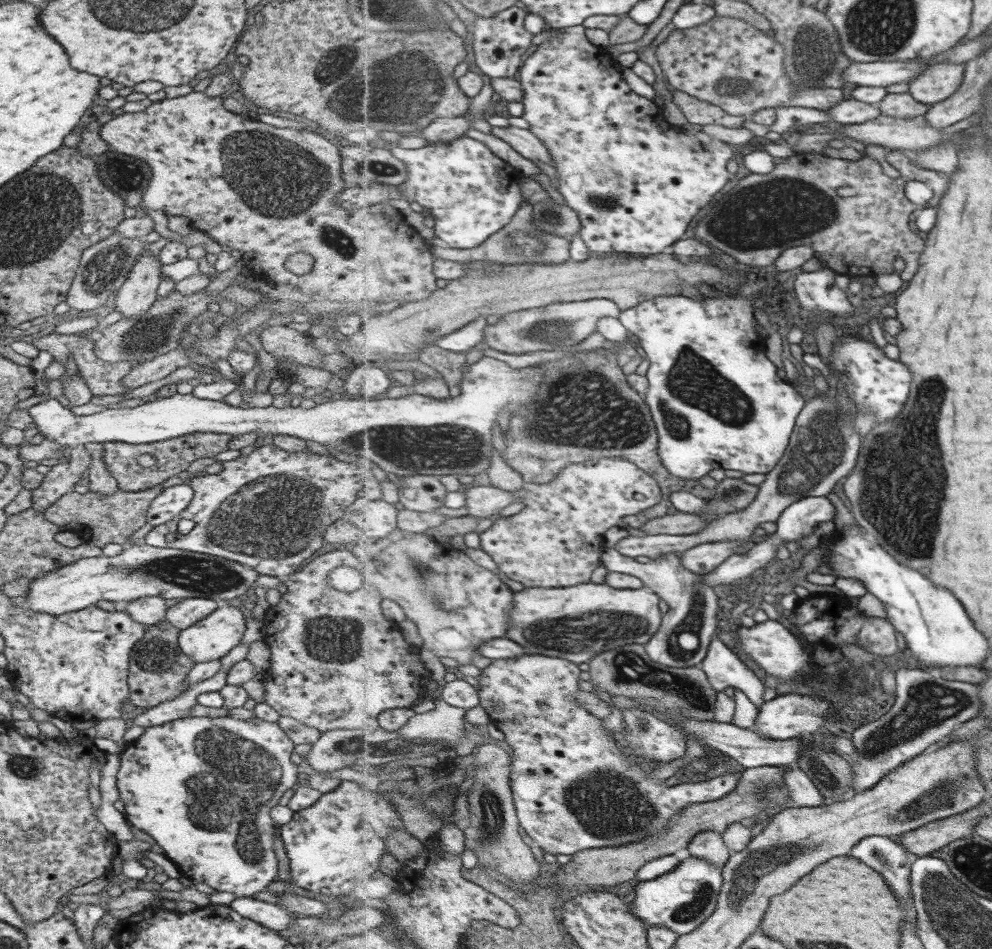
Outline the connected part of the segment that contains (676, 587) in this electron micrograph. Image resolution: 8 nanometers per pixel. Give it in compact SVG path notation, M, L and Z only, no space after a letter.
M608 547L603 556L604 565L612 572L623 572L641 578L646 586L660 594L662 600L670 606L665 614L661 632L654 636L645 649L650 658L660 665L672 668L690 668L701 666L709 655L710 647L716 638L717 624L722 617L720 598L716 588L705 582L705 575L692 572L684 565L678 552L666 554L650 561L638 562L636 558L626 556L614 547Z

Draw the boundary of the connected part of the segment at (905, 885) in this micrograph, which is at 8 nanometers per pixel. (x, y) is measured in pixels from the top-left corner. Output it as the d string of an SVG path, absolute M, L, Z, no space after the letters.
M869 836L854 848L852 855L882 872L886 880L894 884L894 892L898 892L898 898L904 904L915 898L912 876L917 857L902 843L894 842L889 836Z

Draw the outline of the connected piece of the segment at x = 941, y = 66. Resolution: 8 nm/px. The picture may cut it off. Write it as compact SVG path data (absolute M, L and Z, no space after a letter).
M937 63L911 80L911 93L920 102L931 106L944 102L960 91L966 71L966 63Z

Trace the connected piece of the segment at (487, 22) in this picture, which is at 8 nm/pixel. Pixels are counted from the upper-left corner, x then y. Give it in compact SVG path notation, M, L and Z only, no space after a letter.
M513 6L492 18L484 18L483 16L477 15L475 25L471 28L475 39L475 62L486 75L491 78L514 78L514 76L521 71L521 68L525 65L524 54L528 52L528 48L530 48L535 35L527 29L527 24L525 22L527 21L528 15L529 12L527 10L523 10L518 6Z

